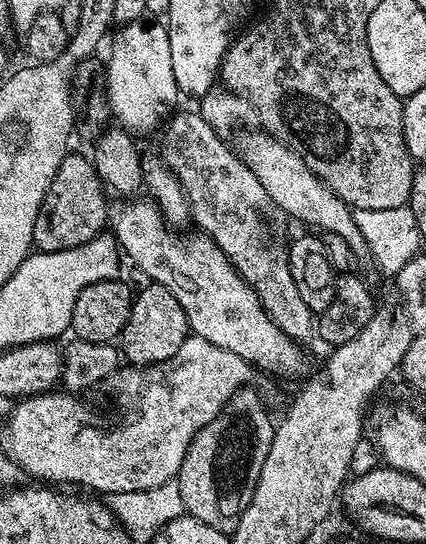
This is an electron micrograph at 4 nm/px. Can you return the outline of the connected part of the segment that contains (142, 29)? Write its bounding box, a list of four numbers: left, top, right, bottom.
[105,21,179,137]

